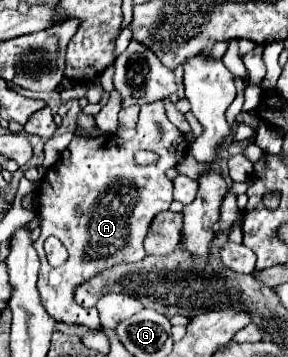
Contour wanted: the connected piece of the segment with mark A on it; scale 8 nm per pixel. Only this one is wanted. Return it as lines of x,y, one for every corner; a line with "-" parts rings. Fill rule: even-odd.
158,101
140,109
140,121
132,139
118,139
118,135
112,133
100,137
74,137
68,151
70,157
54,163
36,191
40,237
34,249
42,263
38,291
44,307
56,321
82,323
96,329
100,327
98,311
78,305
74,293
98,273
118,263
136,263
146,257
144,239
150,221
172,203
172,181
166,177
166,171
186,157
188,139
168,121
164,103
-
142,149
156,153
158,161
152,165
138,165
134,153
-
50,235
56,235
68,249
68,261
60,267
50,267
42,249
44,239

